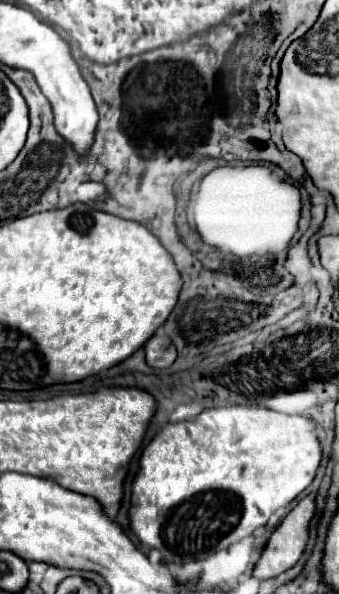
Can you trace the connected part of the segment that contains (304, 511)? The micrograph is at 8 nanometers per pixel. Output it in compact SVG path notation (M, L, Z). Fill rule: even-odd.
M302 498L270 534L264 552L254 566L254 578L274 578L300 560L308 538L308 522L312 516L314 498Z

